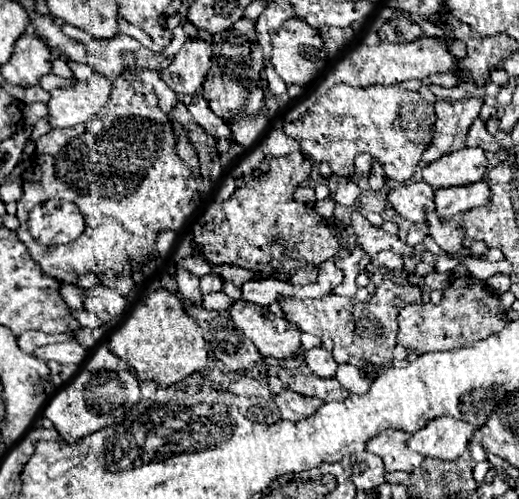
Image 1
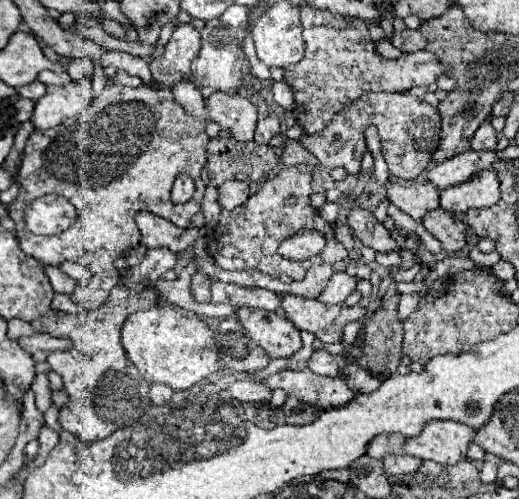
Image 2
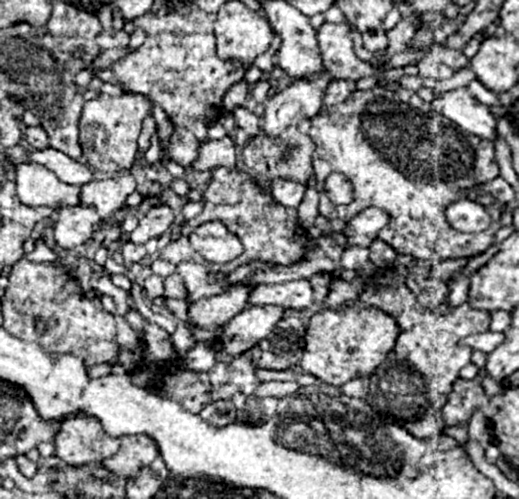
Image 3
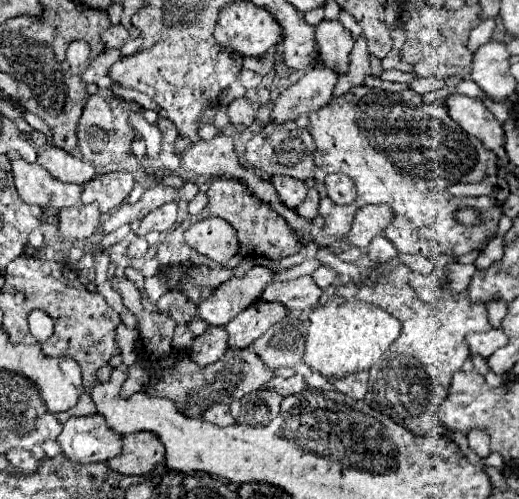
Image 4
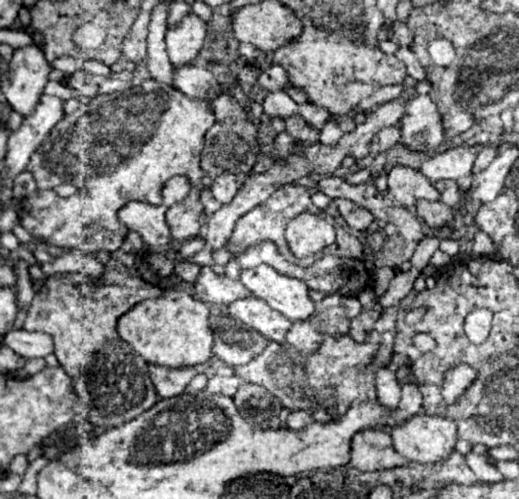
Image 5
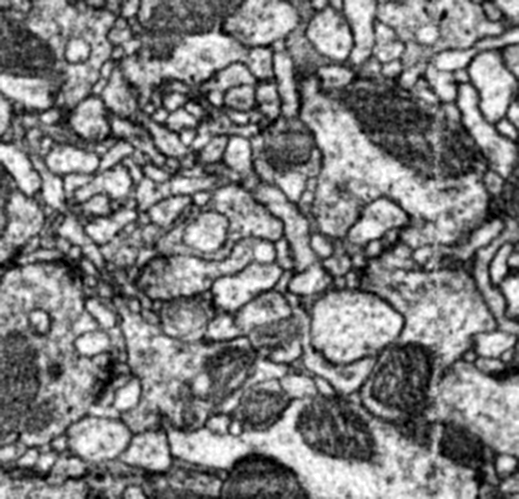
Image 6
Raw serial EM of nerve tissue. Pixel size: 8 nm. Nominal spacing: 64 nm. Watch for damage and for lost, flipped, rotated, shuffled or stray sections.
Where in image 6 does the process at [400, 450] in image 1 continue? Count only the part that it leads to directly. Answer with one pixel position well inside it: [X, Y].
[149, 450]

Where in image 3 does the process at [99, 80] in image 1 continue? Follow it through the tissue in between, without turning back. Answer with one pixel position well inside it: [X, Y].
[458, 106]

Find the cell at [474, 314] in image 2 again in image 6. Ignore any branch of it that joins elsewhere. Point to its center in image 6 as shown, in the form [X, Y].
[2, 391]

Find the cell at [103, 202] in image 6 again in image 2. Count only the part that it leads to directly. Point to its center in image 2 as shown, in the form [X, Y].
[446, 227]

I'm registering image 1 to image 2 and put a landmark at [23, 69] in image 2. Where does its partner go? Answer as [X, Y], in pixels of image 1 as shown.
[30, 75]

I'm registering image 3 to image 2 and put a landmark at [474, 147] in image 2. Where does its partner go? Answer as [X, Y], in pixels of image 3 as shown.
[44, 147]

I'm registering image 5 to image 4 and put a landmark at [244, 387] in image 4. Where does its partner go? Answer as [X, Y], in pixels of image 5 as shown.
[274, 387]

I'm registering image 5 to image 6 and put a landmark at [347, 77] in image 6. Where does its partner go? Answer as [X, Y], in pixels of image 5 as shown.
[171, 77]

